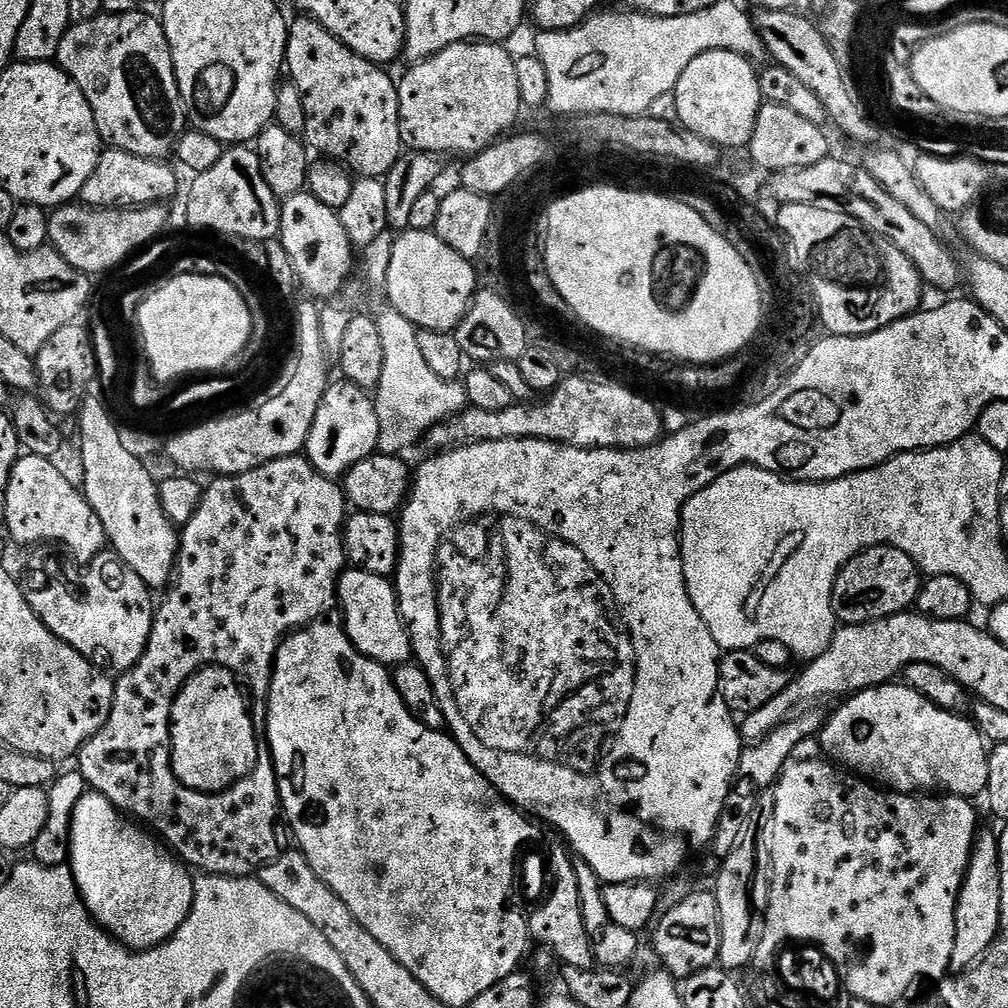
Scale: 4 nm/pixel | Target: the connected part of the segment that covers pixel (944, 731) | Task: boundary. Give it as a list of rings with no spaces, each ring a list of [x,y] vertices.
[[[903,682],[867,688],[865,692],[849,695],[841,704],[844,705],[833,716],[825,719],[824,727],[818,733],[823,755],[829,761],[893,792],[924,794],[935,790],[940,794],[965,798],[976,798],[976,795],[984,792],[988,781],[989,749],[984,748],[985,737],[981,736],[971,719],[930,703],[925,696]]]

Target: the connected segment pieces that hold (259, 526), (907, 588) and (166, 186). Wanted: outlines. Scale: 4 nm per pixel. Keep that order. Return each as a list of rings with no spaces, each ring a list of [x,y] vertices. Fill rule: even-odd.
[[[300,454],[271,460],[237,476],[217,475],[213,480],[216,481],[209,488],[207,485],[203,489],[194,518],[182,525],[174,583],[163,593],[164,601],[155,605],[146,650],[129,672],[119,673],[110,718],[106,718],[102,730],[80,749],[78,770],[84,776],[85,785],[110,798],[119,812],[140,822],[149,820],[151,831],[185,864],[193,869],[201,868],[199,871],[204,874],[248,878],[259,873],[282,851],[280,832],[276,829],[276,823],[282,820],[280,791],[267,741],[266,719],[276,649],[293,630],[327,617],[324,615],[337,607],[340,576],[346,570],[346,497],[343,487],[336,486],[331,492],[329,477],[317,472]],[[304,492],[324,500],[312,500],[307,508]],[[215,667],[234,676],[234,682],[251,705],[254,734],[258,738],[257,762],[248,776],[221,792],[203,792],[190,789],[175,776],[171,758],[171,708],[181,685],[195,679],[196,672]]]
[[[879,544],[859,552],[838,574],[832,591],[832,609],[841,625],[865,624],[909,611],[915,605],[922,573],[902,550],[890,544]]]
[[[105,147],[94,174],[86,178],[78,200],[89,208],[142,208],[145,204],[168,202],[176,192],[176,172],[171,163],[142,158],[121,148]]]

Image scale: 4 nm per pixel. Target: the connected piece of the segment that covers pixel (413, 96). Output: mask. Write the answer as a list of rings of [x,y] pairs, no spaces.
[[[496,42],[451,44],[421,64],[411,65],[407,69],[409,72],[399,77],[397,90],[403,147],[418,152],[439,152],[449,157],[467,158],[495,144],[522,113],[515,65],[513,53],[508,53],[504,46]]]

